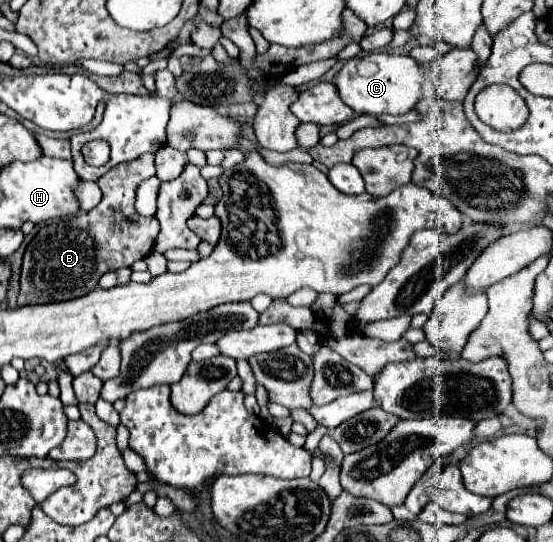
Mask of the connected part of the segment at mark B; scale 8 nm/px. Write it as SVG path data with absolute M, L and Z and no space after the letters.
M147 152L129 163L121 163L97 181L103 199L95 209L89 213L79 213L77 217L65 217L61 221L43 225L23 255L17 305L37 305L81 297L83 293L89 293L97 287L103 273L115 271L119 267L131 267L137 259L143 259L153 249L159 223L155 217L139 217L133 203L139 183L153 175L153 153Z

